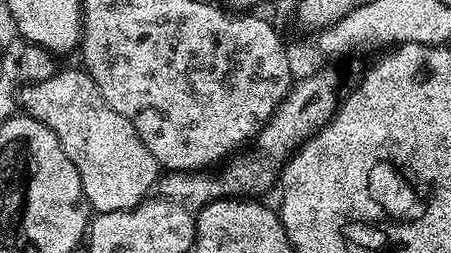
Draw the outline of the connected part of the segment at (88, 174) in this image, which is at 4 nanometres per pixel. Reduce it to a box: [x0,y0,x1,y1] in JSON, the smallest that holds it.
[22,68,160,214]

